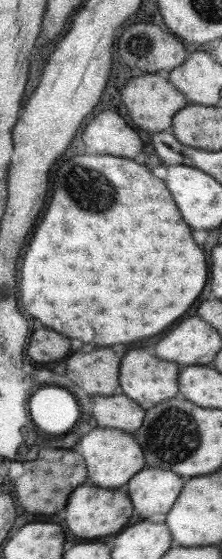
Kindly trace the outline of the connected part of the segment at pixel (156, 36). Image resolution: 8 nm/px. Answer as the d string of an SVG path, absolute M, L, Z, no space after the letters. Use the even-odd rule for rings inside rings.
M152 23L124 25L120 37L116 39L116 53L126 67L142 69L146 73L170 69L182 65L188 57L185 44L173 34L162 31ZM130 37L130 39L128 39ZM130 47L130 61L128 61Z

